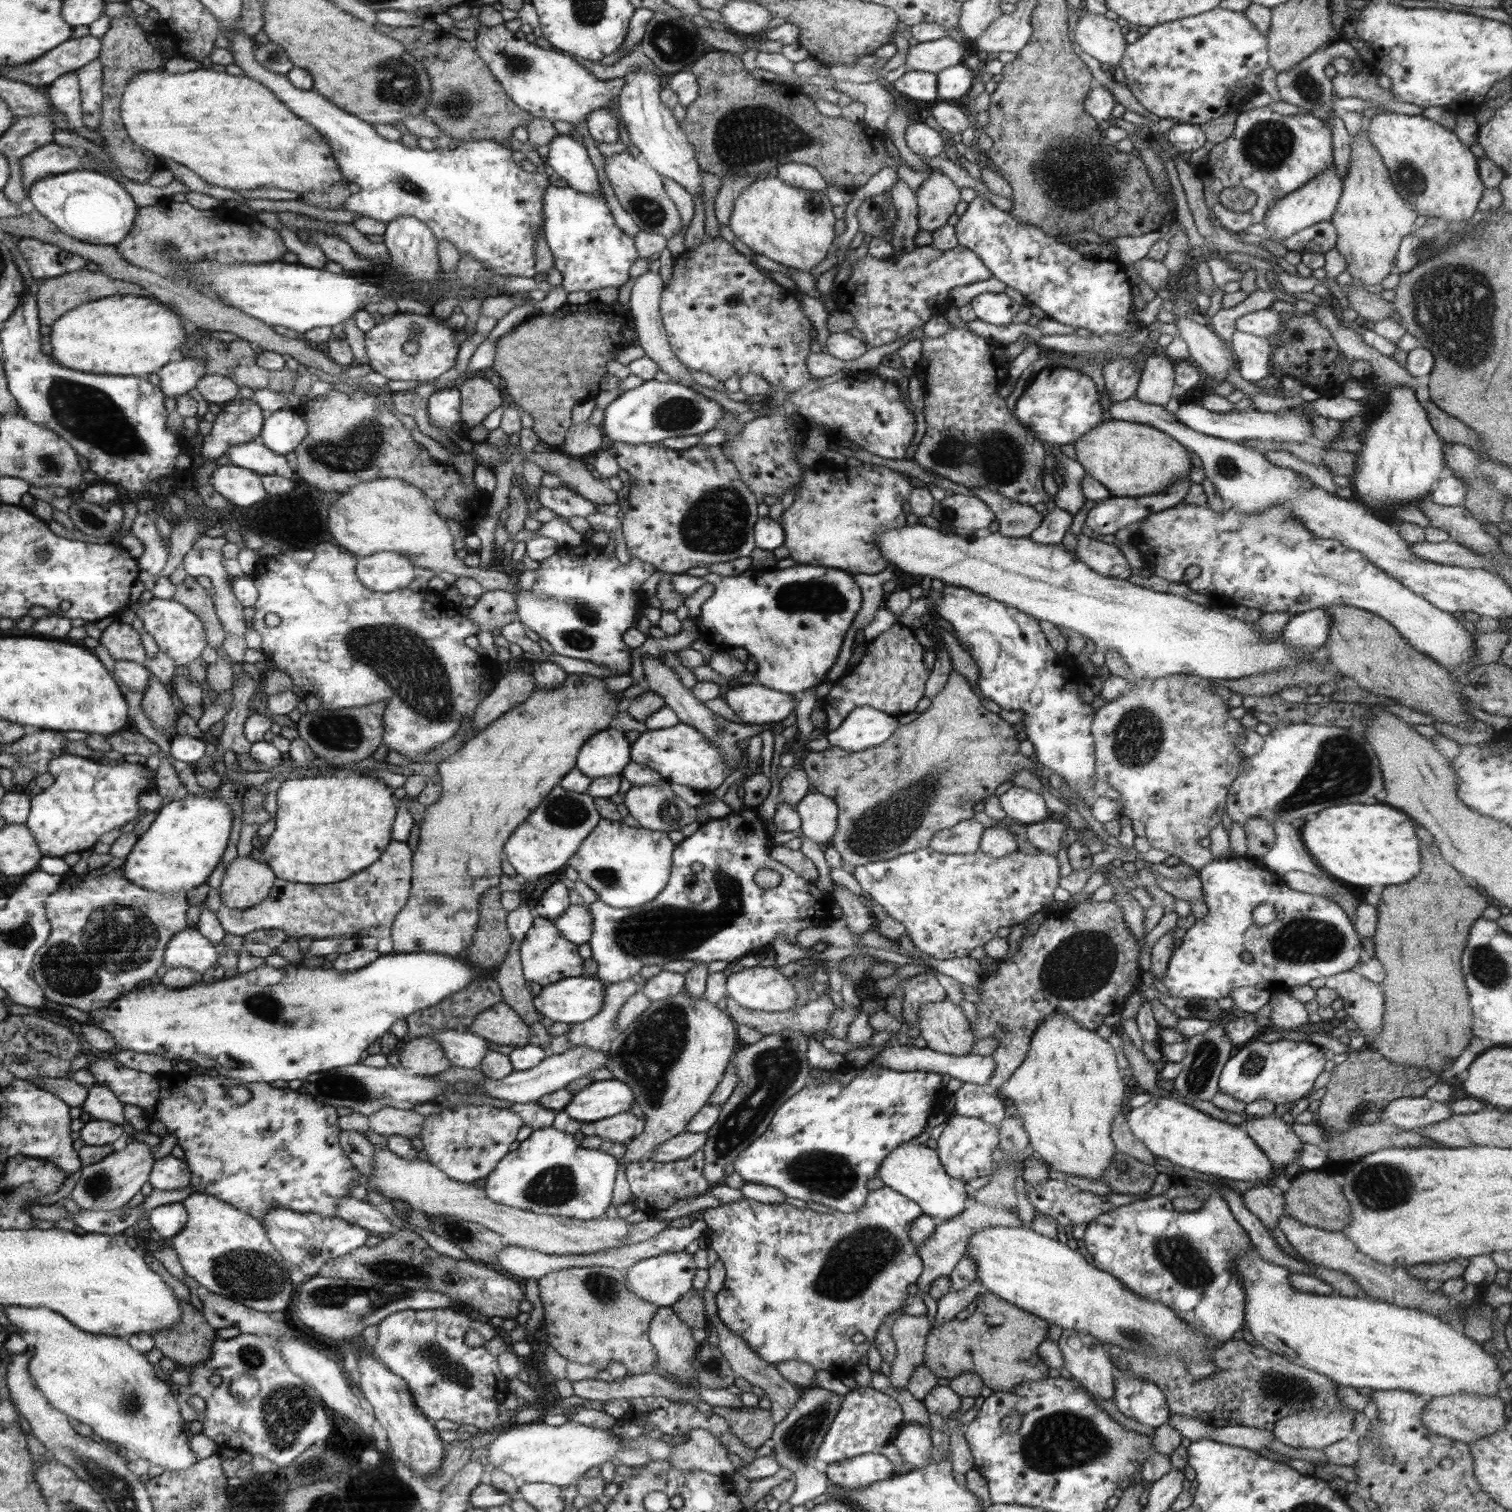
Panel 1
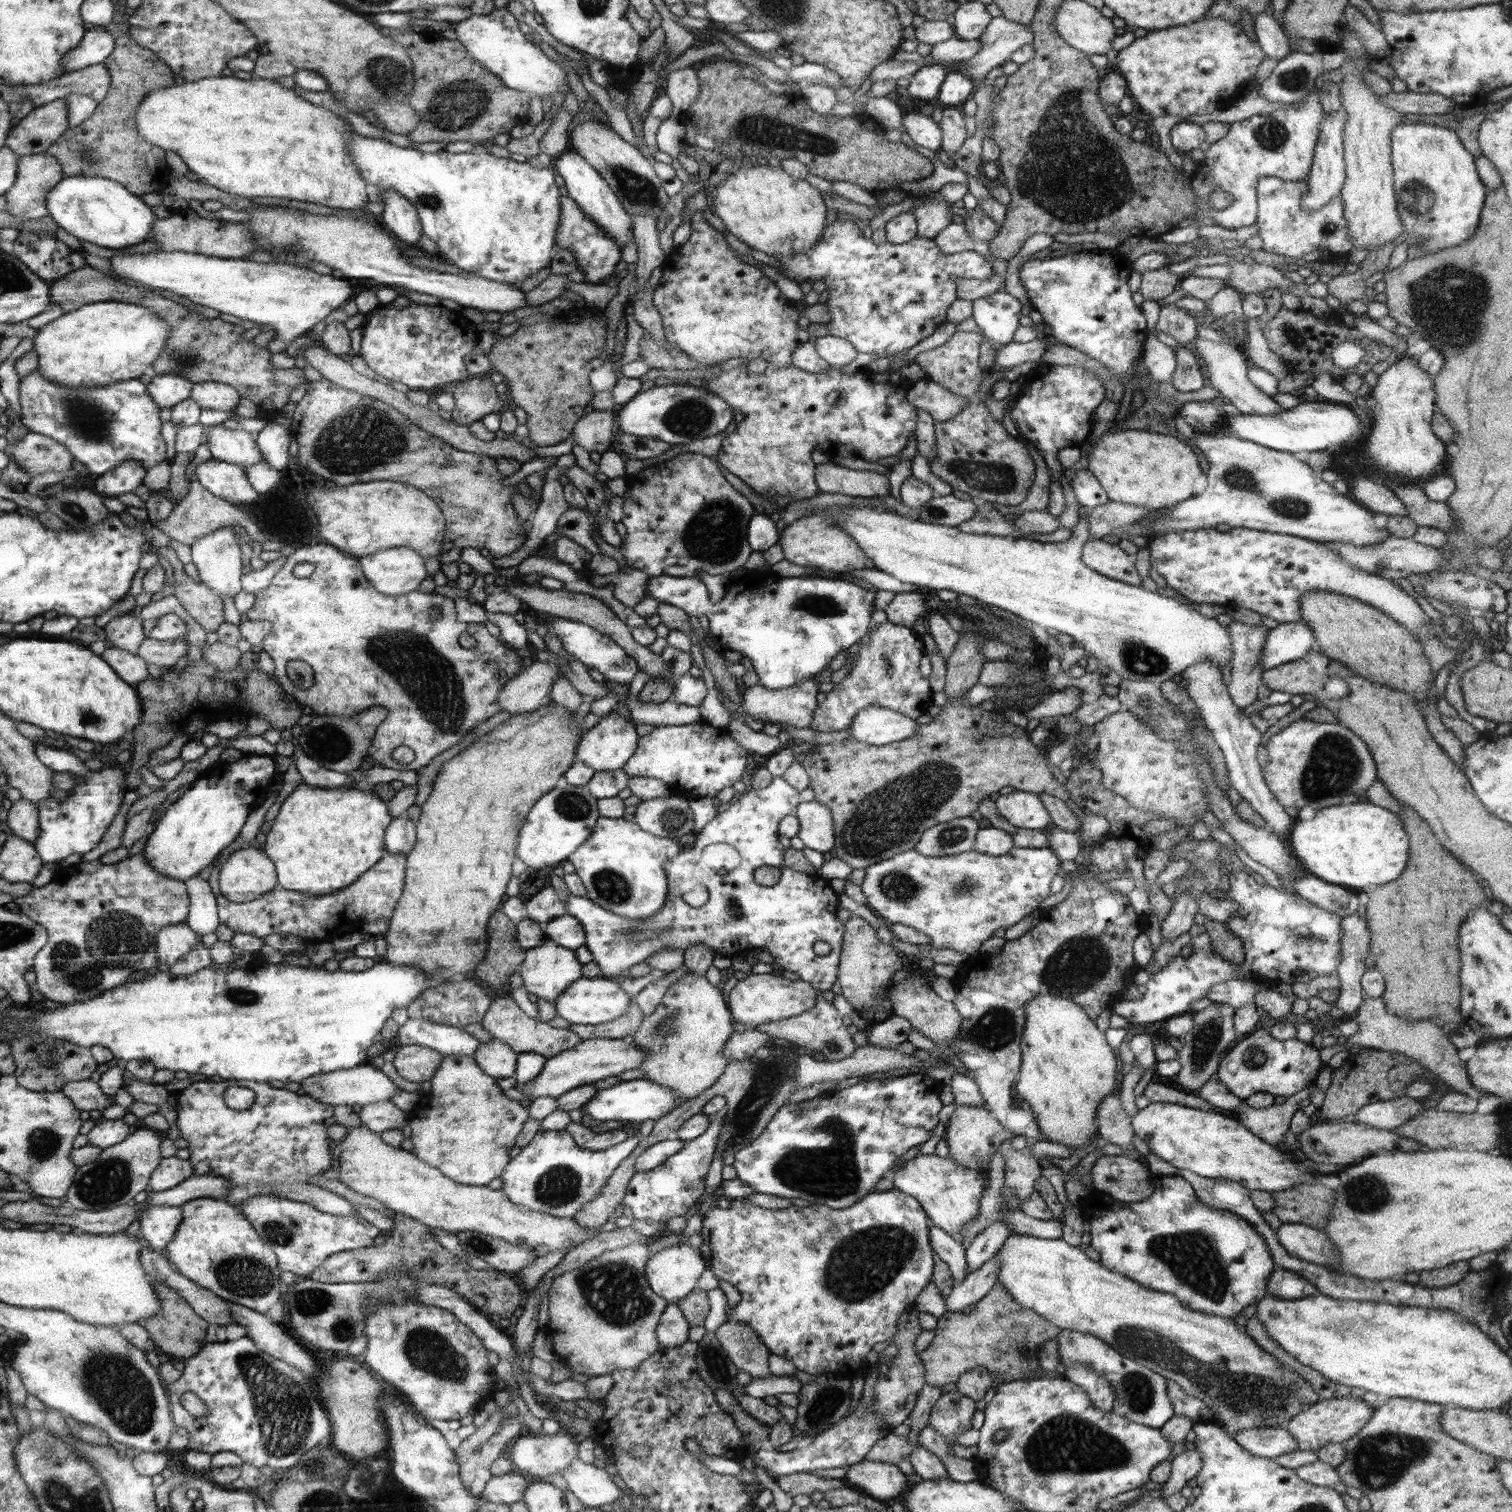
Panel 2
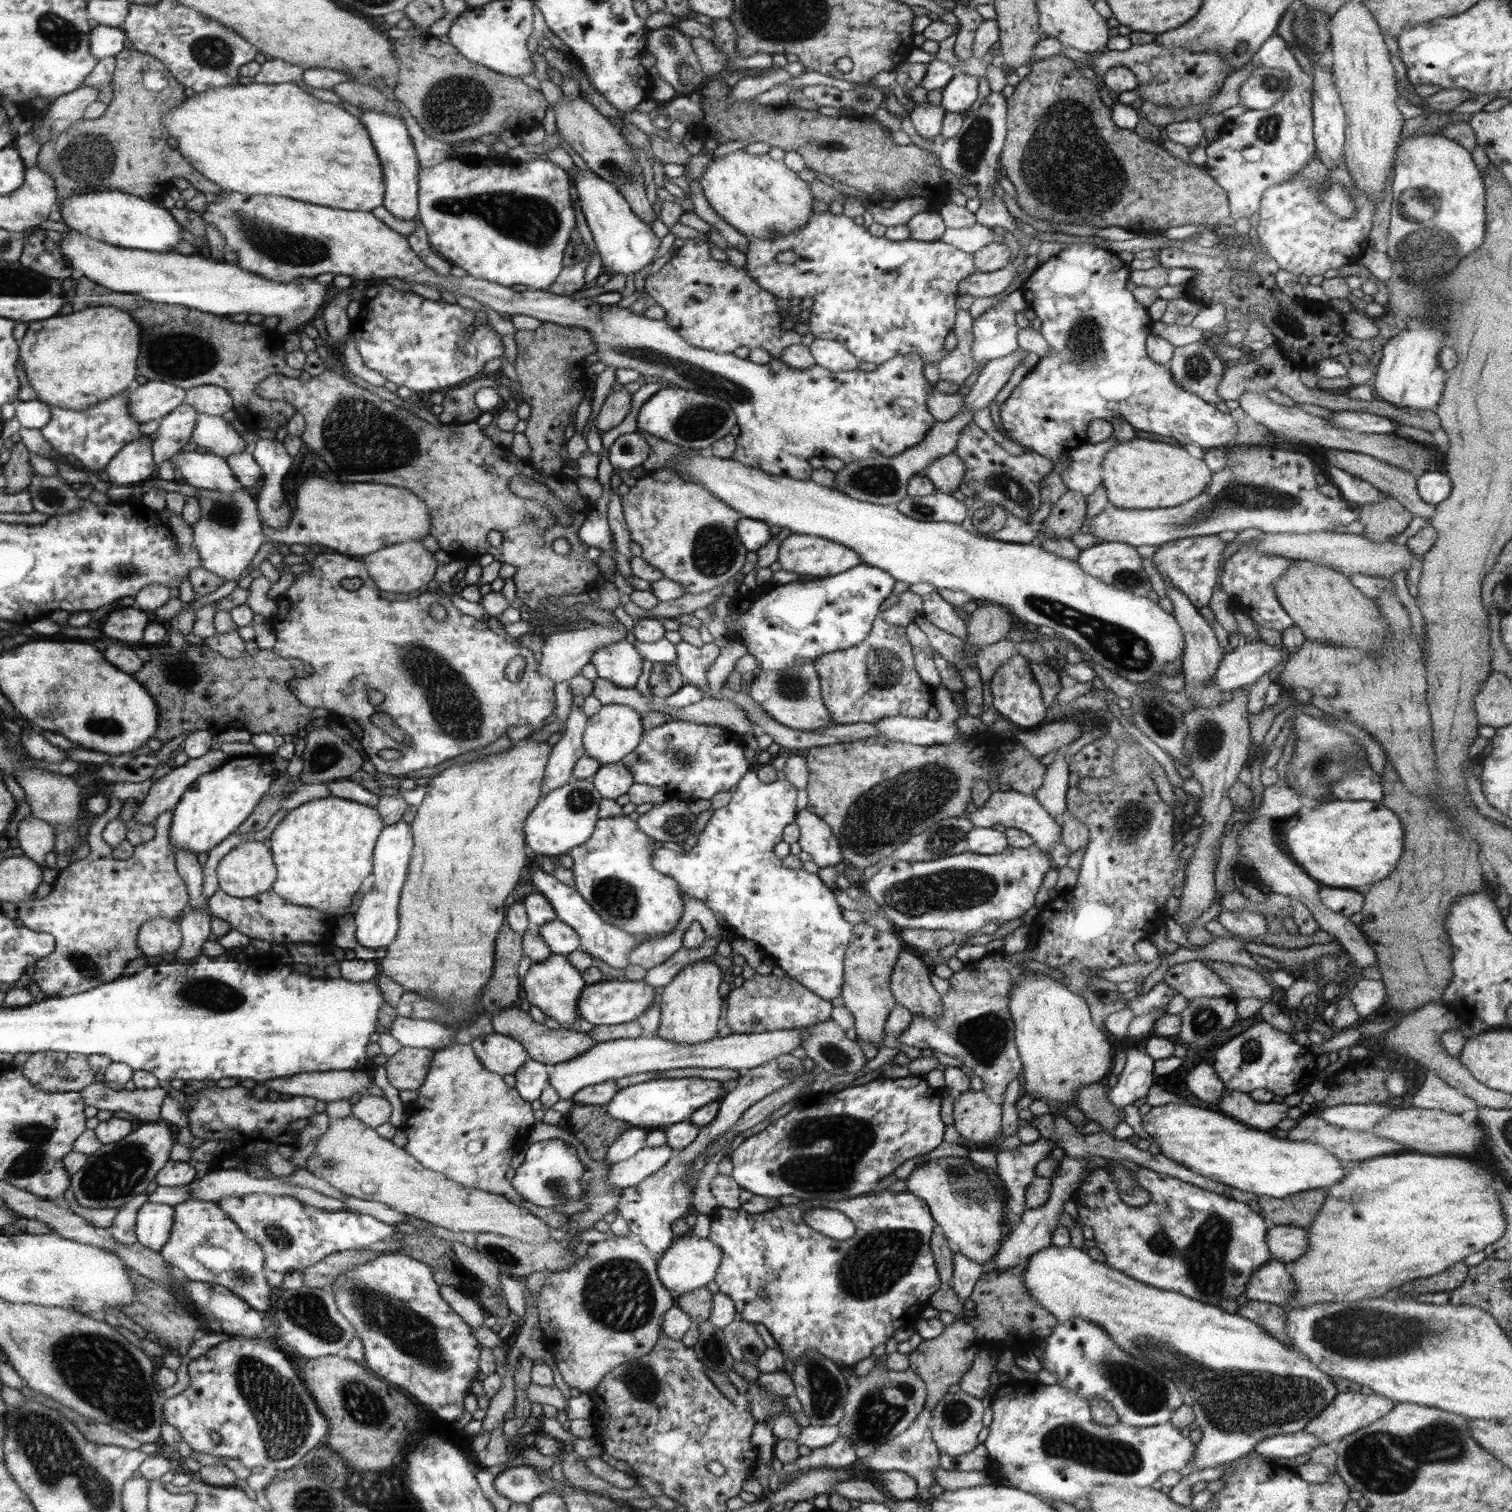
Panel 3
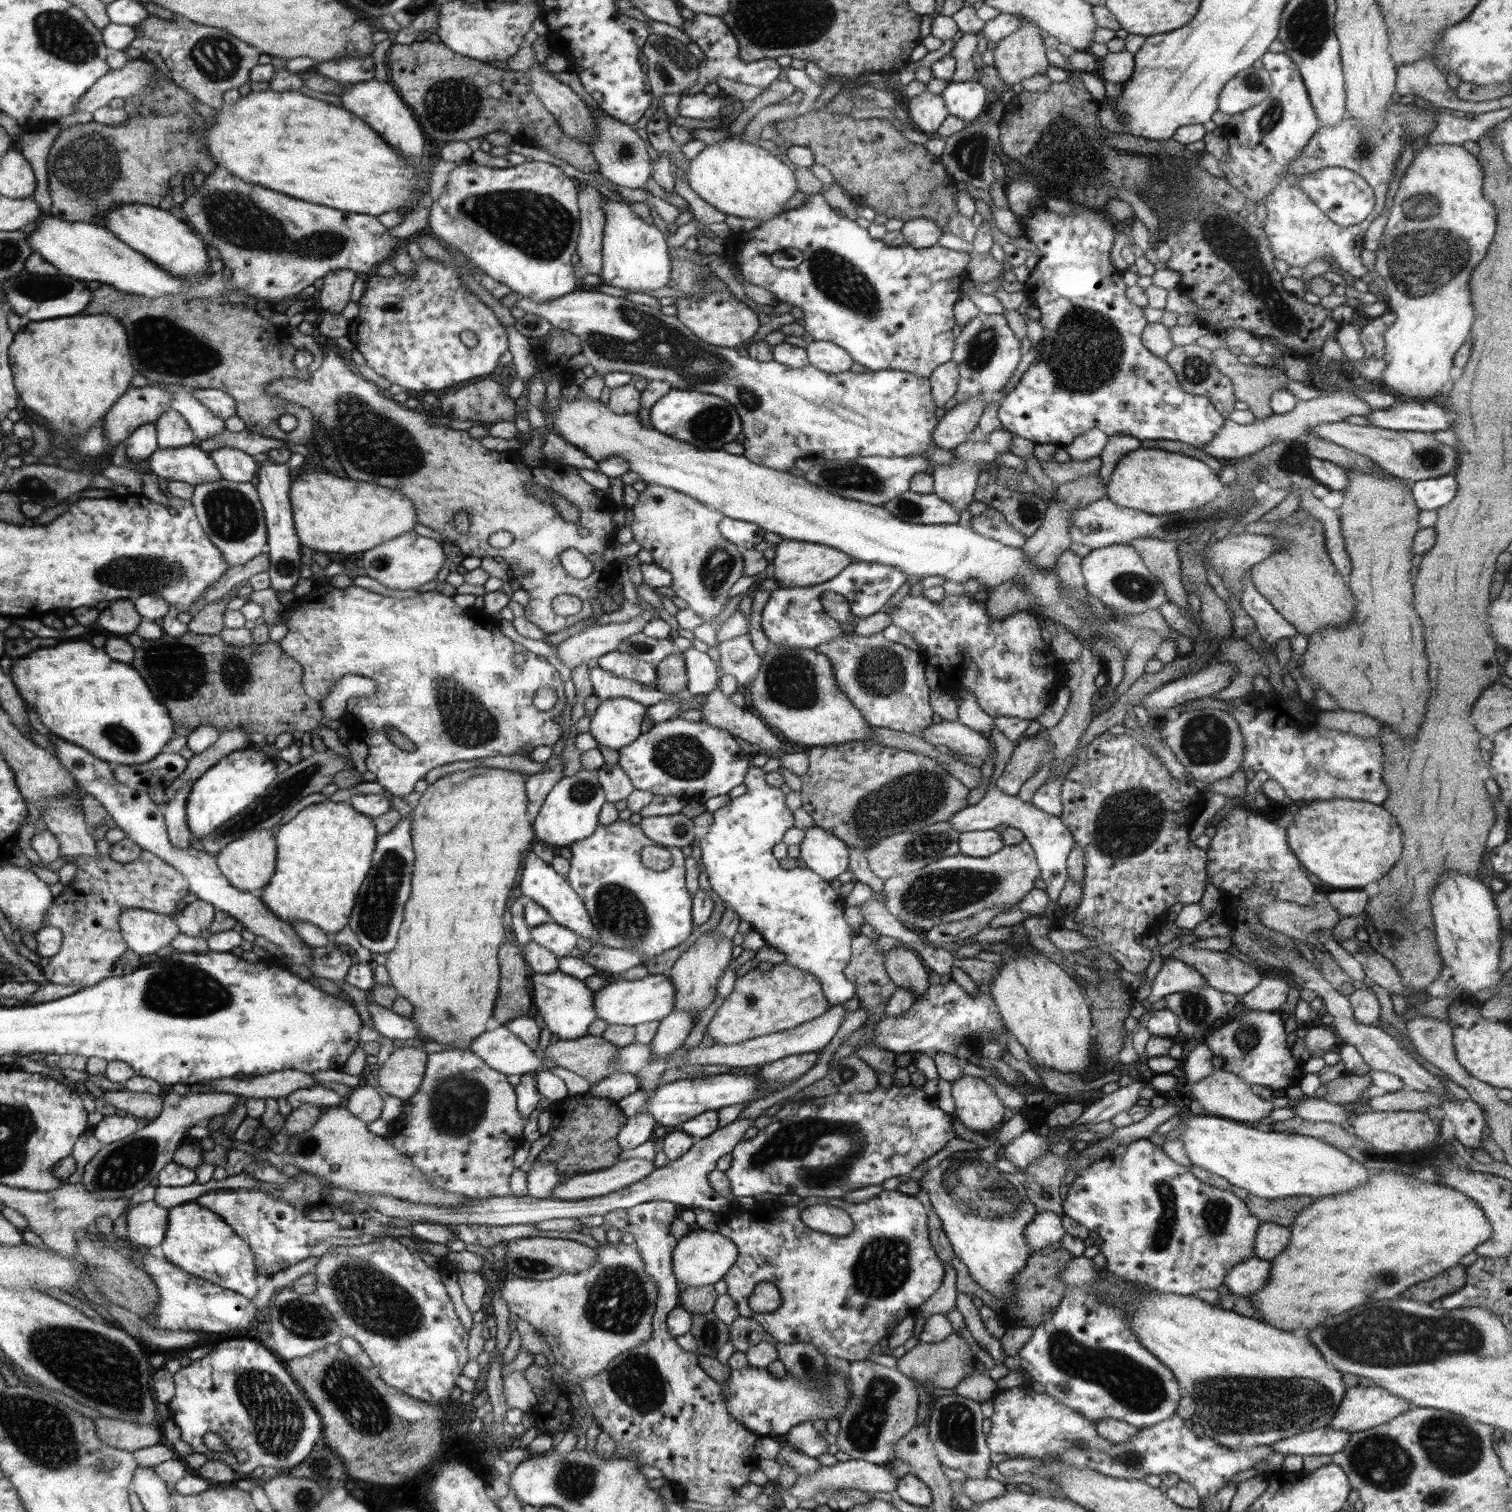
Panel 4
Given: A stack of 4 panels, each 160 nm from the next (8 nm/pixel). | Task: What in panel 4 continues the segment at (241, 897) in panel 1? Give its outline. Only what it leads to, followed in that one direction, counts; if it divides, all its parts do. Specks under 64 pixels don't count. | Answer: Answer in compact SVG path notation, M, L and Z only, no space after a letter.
M259 830L227 844L216 853L219 869L226 875L228 882L242 892L260 892L275 874L275 860L278 856L278 843L271 830Z

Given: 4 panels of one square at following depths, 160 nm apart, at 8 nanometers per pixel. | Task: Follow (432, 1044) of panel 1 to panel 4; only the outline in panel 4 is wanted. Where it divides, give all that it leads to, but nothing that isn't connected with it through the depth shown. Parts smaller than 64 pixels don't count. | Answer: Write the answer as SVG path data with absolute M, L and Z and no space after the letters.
M398 1048L378 1070L380 1086L403 1101L414 1097L426 1076L427 1057L420 1048Z

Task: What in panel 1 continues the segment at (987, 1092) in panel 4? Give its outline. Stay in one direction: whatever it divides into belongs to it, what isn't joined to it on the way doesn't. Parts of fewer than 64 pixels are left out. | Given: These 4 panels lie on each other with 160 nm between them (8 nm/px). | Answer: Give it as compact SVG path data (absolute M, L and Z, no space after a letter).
M952 1113L943 1133L937 1140L937 1155L946 1172L954 1179L969 1181L988 1176L995 1170L993 1154L999 1141L999 1127L981 1118L970 1118Z

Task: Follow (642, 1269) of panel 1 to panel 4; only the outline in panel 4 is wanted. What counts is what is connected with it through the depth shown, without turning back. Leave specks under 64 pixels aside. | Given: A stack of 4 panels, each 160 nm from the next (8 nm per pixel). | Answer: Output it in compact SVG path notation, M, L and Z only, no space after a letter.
M693 1228L680 1239L674 1250L674 1273L677 1282L685 1287L708 1286L723 1280L739 1257L739 1249L732 1239L720 1231Z

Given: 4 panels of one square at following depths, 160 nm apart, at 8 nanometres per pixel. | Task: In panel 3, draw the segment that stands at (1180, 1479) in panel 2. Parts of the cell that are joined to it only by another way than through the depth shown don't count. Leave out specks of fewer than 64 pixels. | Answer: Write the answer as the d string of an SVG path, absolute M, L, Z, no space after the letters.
M1052 1244L1036 1251L1028 1257L1023 1281L1029 1295L1051 1312L1057 1322L1078 1317L1101 1326L1118 1348L1154 1365L1166 1379L1172 1380L1184 1404L1192 1408L1203 1433L1194 1450L1191 1472L1231 1464L1252 1454L1258 1442L1271 1436L1304 1431L1306 1424L1328 1408L1339 1394L1334 1378L1318 1370L1299 1348L1292 1344L1284 1346L1255 1322L1220 1306L1204 1304L1176 1291L1138 1282L1105 1263L1093 1260L1088 1253L1072 1245L1059 1247Z

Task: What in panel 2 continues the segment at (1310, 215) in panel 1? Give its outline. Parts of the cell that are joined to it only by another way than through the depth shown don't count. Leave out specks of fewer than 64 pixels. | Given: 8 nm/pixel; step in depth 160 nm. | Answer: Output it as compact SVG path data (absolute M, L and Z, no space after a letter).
M1335 108L1334 112L1325 112L1325 117L1320 125L1320 138L1316 143L1313 163L1307 176L1308 192L1302 196L1301 203L1305 210L1316 210L1328 204L1341 194L1345 183L1345 160L1343 147L1343 128L1346 112Z

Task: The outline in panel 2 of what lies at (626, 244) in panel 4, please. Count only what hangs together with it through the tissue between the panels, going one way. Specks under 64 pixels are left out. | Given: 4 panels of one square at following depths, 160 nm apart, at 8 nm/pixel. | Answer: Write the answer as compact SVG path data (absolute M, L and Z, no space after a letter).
M571 147L553 158L552 165L556 172L564 178L568 196L583 208L585 214L588 214L588 218L592 218L600 228L607 232L609 237L616 239L619 245L628 244L633 237L632 215L628 214L626 207L620 202L618 195L614 194L603 175Z

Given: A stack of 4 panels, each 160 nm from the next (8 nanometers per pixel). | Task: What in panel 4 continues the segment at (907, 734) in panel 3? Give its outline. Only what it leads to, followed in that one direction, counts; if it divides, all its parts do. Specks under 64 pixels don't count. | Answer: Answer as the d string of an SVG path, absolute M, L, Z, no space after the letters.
M943 720L938 724L932 723L923 728L921 737L930 744L944 744L954 753L978 756L983 763L988 760L988 751L994 752L988 746L988 741L982 733L972 730L969 726L957 720Z

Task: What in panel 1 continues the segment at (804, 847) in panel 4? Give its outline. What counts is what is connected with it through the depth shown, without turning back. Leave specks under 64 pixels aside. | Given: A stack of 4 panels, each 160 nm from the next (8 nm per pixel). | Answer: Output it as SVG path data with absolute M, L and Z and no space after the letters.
M820 791L809 792L795 806L801 818L800 831L814 842L830 843L837 827L838 805Z

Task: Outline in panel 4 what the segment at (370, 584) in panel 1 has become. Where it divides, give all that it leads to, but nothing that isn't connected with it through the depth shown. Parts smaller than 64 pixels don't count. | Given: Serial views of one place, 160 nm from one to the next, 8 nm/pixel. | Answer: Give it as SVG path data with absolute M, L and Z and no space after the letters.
M416 531L401 534L364 552L362 554L363 575L370 576L392 590L410 590L418 588L436 578L440 568L446 562L446 554L442 545L435 539L418 535Z

